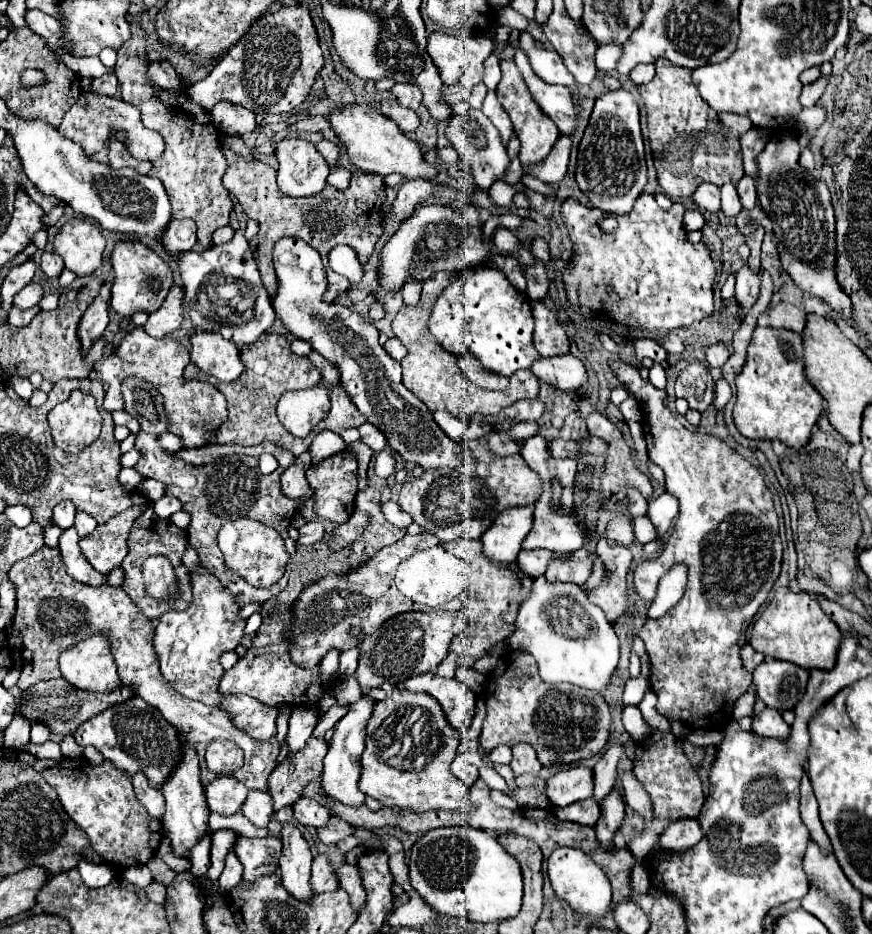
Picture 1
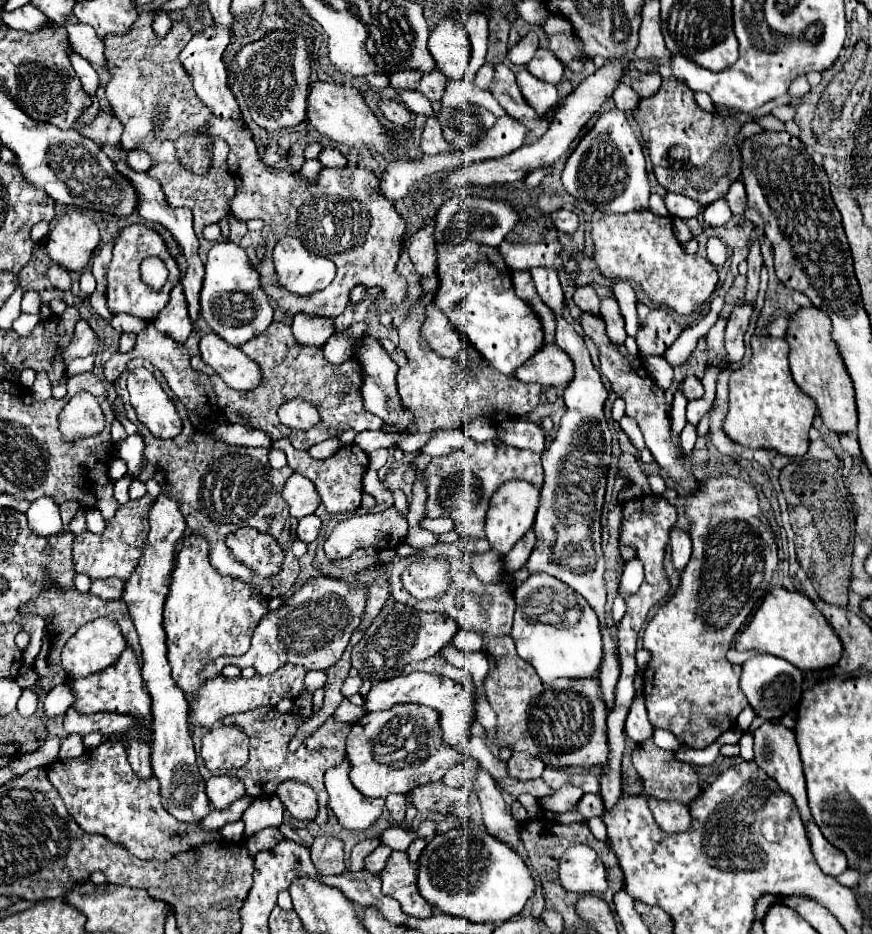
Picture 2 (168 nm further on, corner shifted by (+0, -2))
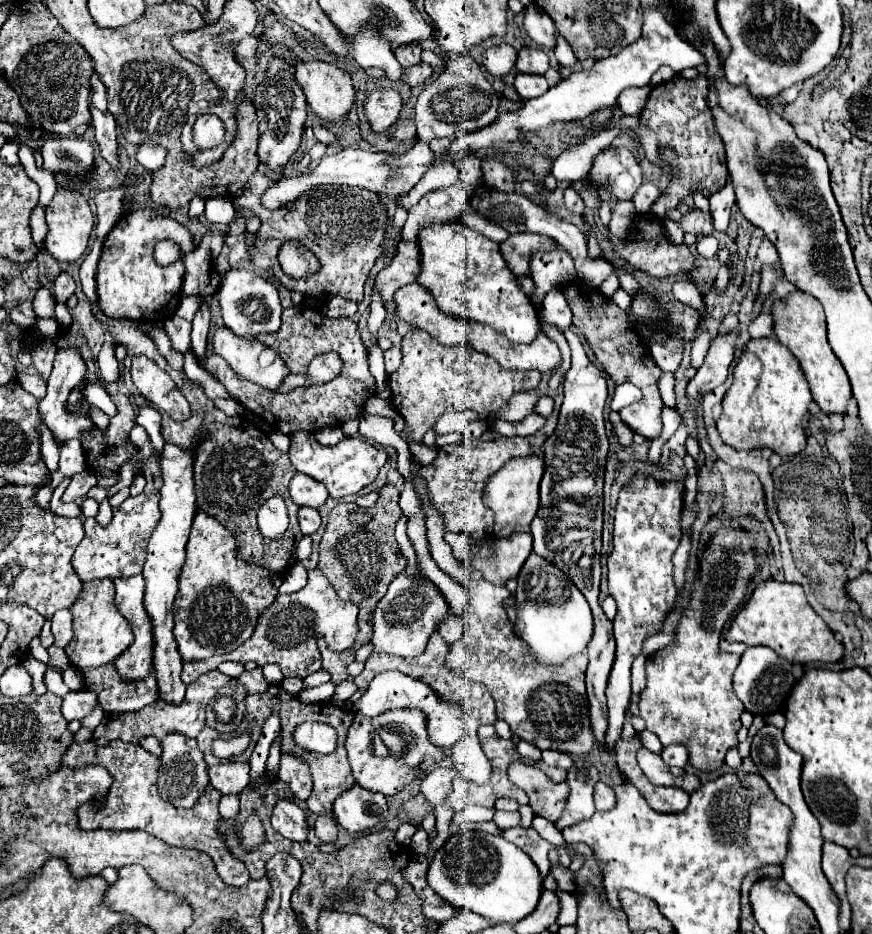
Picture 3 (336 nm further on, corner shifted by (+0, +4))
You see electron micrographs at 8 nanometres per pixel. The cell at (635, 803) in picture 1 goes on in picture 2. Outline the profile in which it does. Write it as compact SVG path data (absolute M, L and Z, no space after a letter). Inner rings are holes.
M489 638L483 646L483 652L487 648L487 660L489 660L489 672L487 672L487 678L485 678L485 692L487 692L487 700L491 702L491 708L495 710L497 714L497 730L491 738L491 746L495 750L503 750L503 748L509 748L509 750L523 750L523 752L529 752L533 754L535 758L539 758L541 762L545 762L545 766L549 768L565 768L565 766L603 766L607 764L607 754L609 754L609 746L607 746L607 706L601 698L601 690L599 690L599 684L593 682L593 680L555 680L551 684L543 684L541 678L537 676L535 668L525 662L523 658L519 658L519 654L515 652L515 644L511 638Z

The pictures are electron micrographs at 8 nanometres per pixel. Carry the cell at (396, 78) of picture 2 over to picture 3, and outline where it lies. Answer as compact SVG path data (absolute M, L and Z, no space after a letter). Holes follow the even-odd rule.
M413 42L393 48L393 54L395 54L395 58L399 60L399 64L401 64L403 68L409 68L409 66L421 62L421 58L419 58L421 46L419 46L419 44L413 44Z

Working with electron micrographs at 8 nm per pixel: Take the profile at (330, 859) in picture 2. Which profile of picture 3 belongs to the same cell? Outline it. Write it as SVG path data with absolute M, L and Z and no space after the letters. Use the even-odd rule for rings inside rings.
M321 814L313 828L315 828L317 838L321 838L323 842L335 842L337 840L339 828L337 828L337 822L335 822L335 818L331 814Z

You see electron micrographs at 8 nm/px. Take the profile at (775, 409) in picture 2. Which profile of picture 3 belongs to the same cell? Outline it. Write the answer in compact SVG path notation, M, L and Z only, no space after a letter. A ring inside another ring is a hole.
M759 338L749 340L745 344L745 350L733 370L733 384L727 390L721 406L723 412L717 418L717 430L725 444L729 444L735 450L755 450L755 448L771 448L779 456L795 456L805 450L807 436L805 436L805 424L809 418L807 406L811 404L811 392L807 378L797 362L797 358L775 338Z

